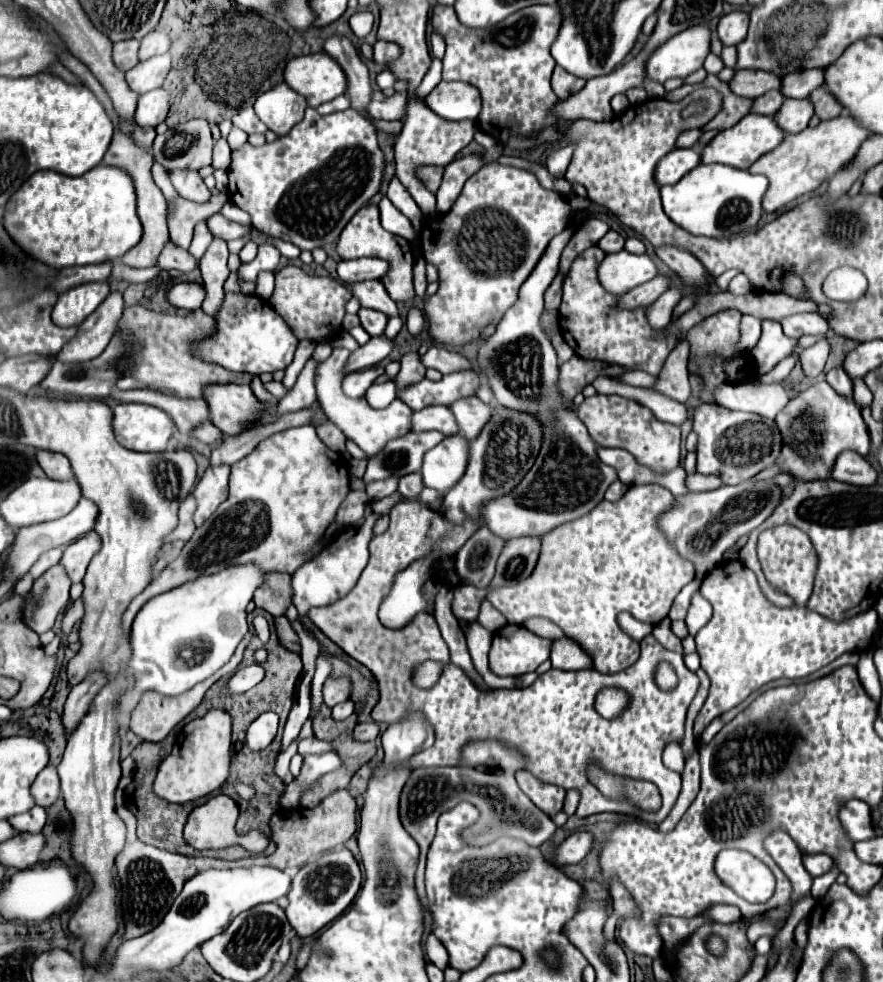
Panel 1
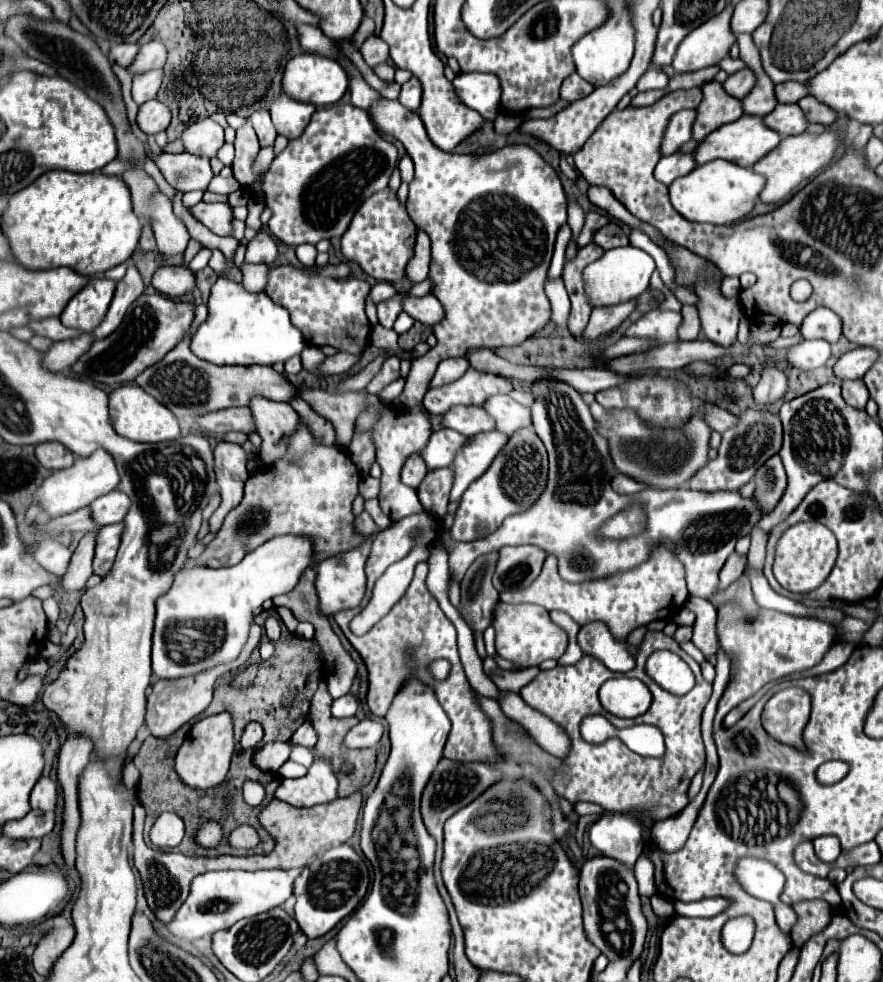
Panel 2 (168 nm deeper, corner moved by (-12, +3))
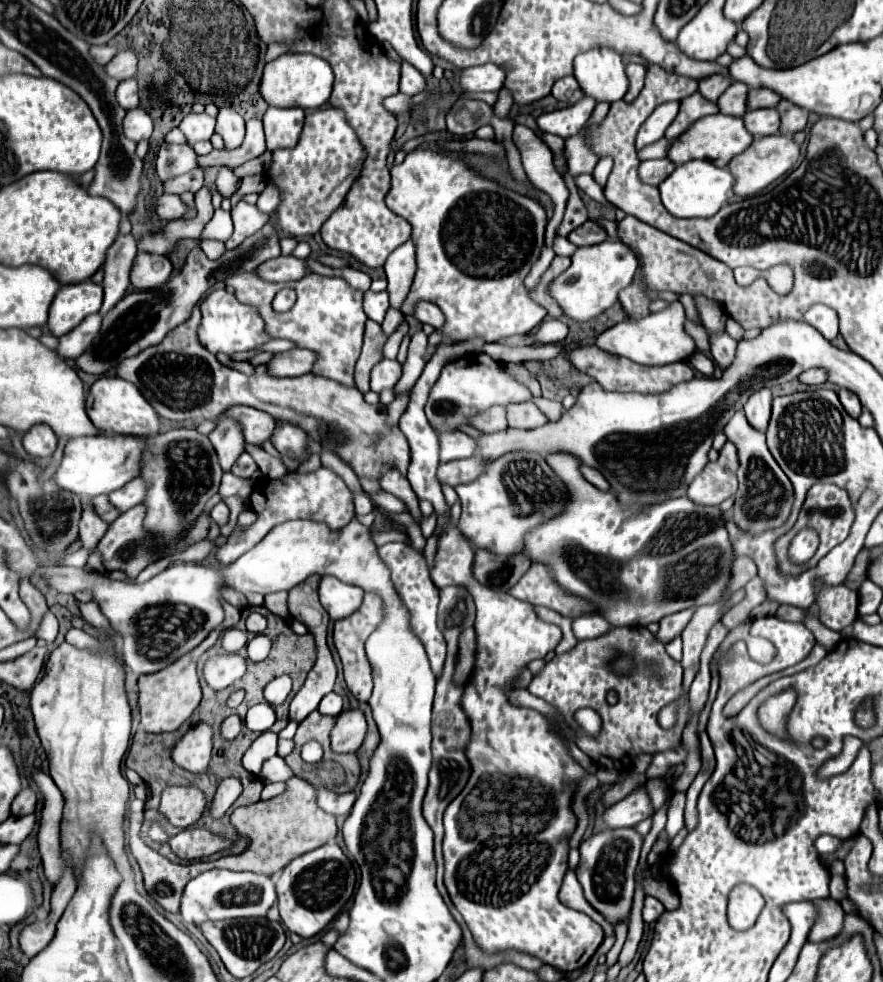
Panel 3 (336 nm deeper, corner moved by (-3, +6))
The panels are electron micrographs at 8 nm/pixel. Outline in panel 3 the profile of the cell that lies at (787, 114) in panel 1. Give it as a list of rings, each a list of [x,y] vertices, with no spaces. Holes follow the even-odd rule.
[[[776,108],[748,110],[744,114],[744,124],[752,136],[770,136],[780,130],[780,114]]]

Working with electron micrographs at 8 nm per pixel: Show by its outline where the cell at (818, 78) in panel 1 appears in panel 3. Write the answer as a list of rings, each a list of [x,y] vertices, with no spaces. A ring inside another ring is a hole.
[[[756,88],[756,90],[750,90],[750,96],[748,96],[748,108],[756,110],[756,108],[770,108],[770,106],[776,106],[780,100],[780,94],[776,94],[774,90],[770,88]]]

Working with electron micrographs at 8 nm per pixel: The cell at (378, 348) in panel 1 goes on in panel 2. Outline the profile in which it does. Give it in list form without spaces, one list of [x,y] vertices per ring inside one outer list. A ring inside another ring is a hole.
[[[335,353],[335,355],[329,355],[321,365],[319,365],[319,371],[323,375],[339,375],[339,373],[349,373],[351,369],[355,369],[357,365],[357,357],[349,355],[349,353]]]

